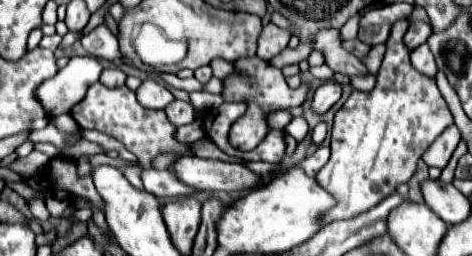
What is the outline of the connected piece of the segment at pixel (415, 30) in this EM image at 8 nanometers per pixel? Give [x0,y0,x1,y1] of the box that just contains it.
[404,21,432,51]

